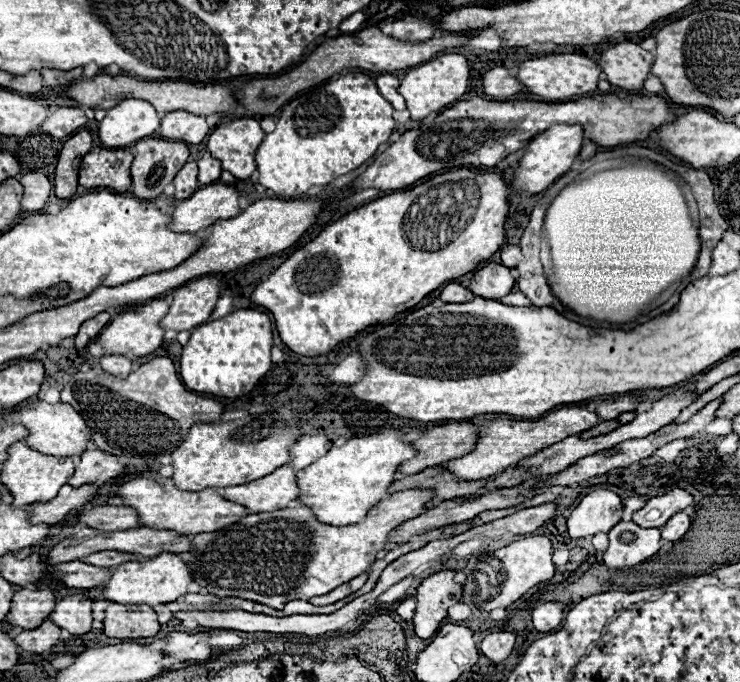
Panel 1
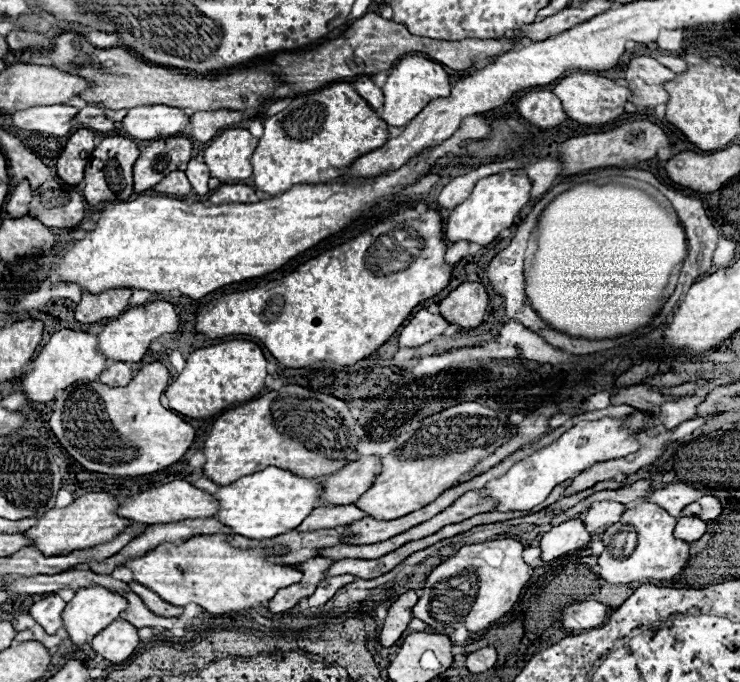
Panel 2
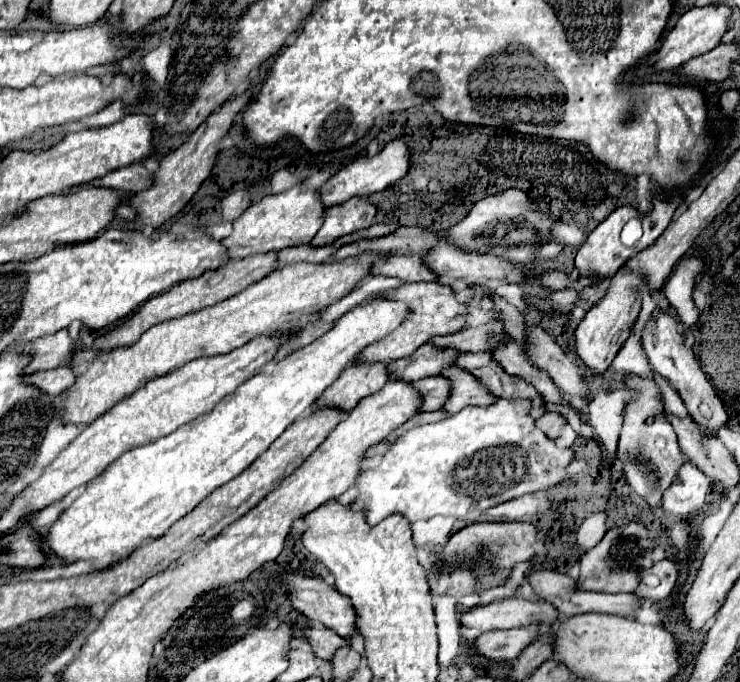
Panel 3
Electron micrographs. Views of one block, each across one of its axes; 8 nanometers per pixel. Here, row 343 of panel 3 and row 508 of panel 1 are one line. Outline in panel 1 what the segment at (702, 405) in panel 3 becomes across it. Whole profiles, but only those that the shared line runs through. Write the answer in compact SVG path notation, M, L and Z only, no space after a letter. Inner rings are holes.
M674 488L668 494L654 496L646 502L646 506L632 514L632 522L636 522L642 528L662 528L672 514L692 506L692 496L686 490Z

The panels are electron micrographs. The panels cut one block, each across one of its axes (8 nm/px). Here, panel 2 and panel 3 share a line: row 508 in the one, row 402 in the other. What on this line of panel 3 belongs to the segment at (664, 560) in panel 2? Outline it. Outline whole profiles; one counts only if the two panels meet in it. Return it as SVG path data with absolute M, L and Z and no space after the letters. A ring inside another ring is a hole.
M624 374L626 390L632 392L632 402L626 406L626 418L618 438L616 458L620 460L622 474L628 486L648 502L650 508L658 510L662 506L662 494L678 478L680 468L684 466L684 456L680 452L676 432L664 416L662 392L654 376L644 374ZM648 418L654 418L652 424L646 424Z

